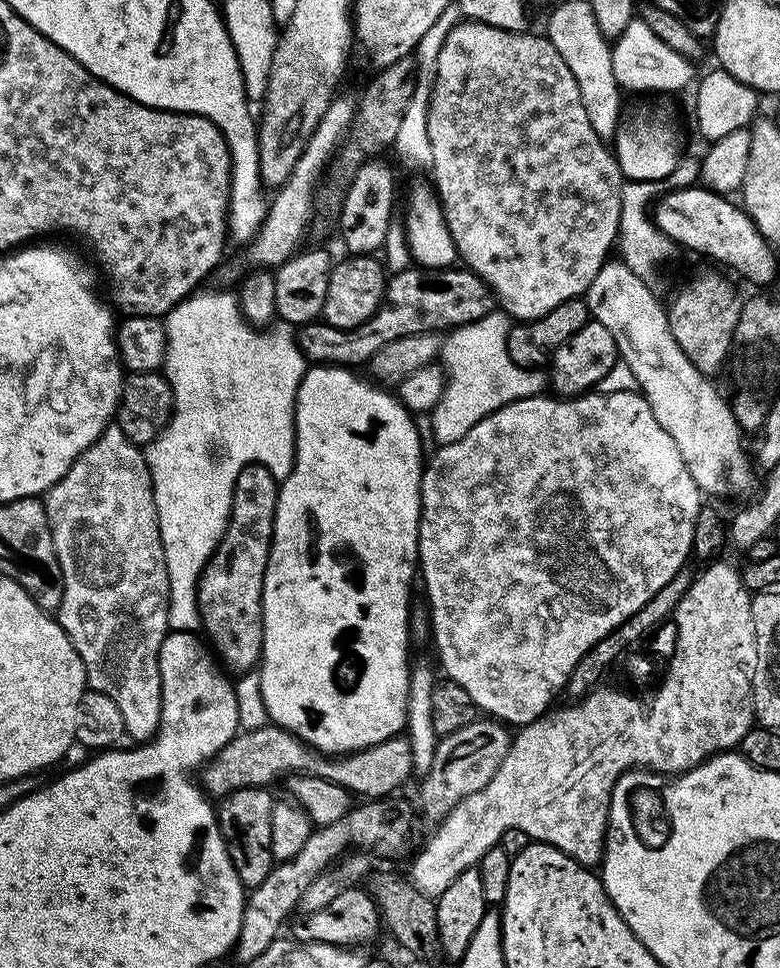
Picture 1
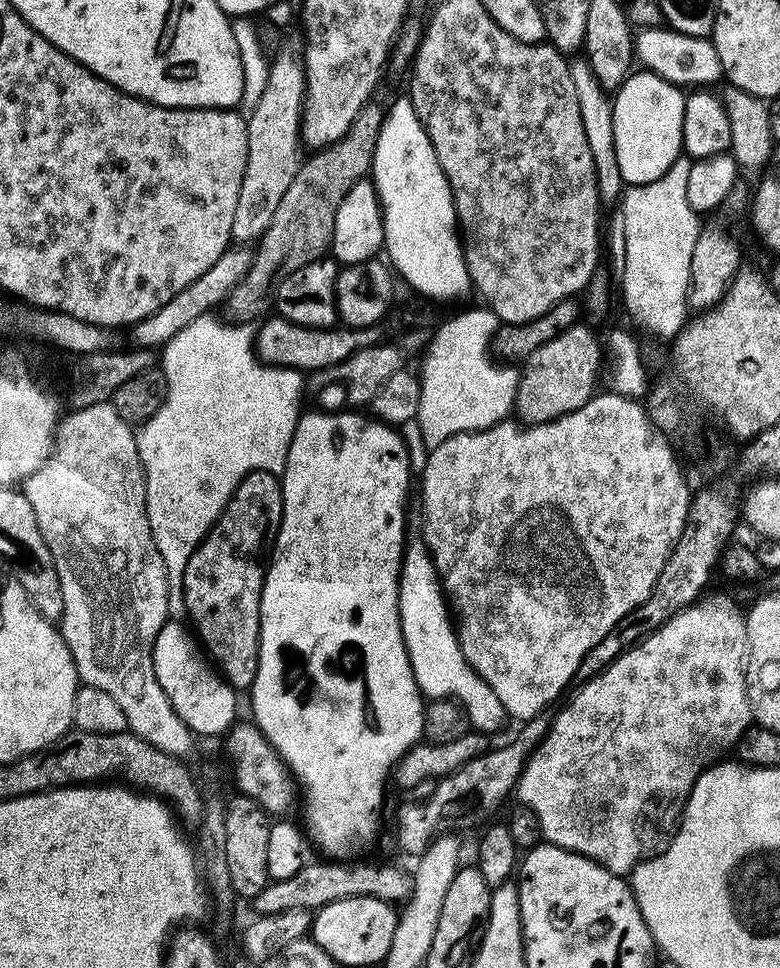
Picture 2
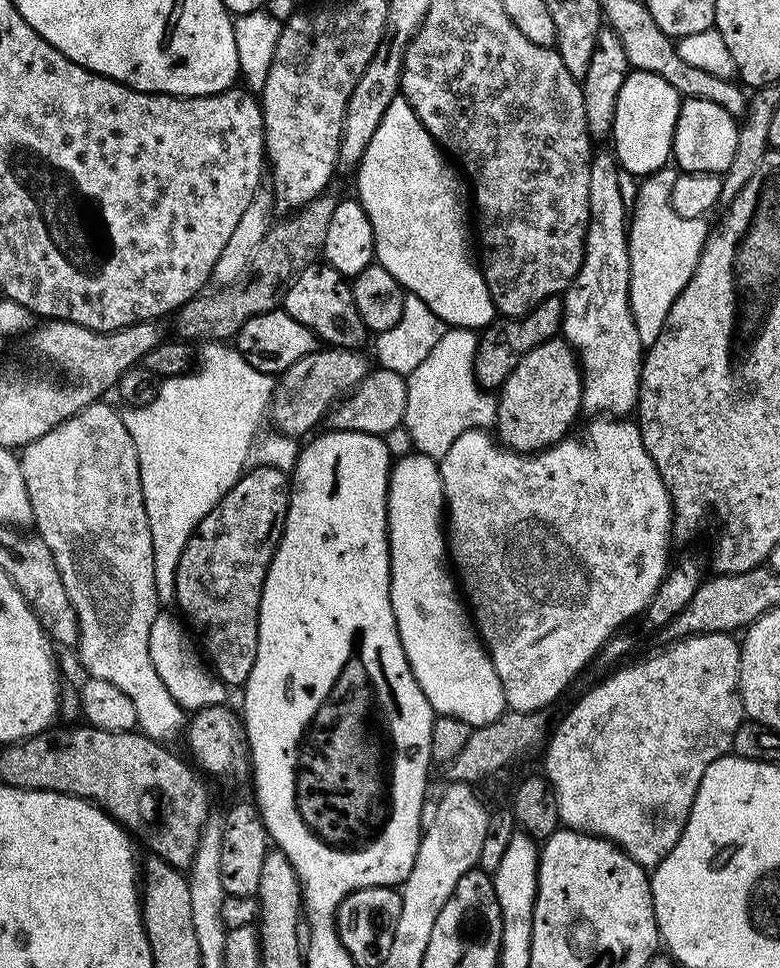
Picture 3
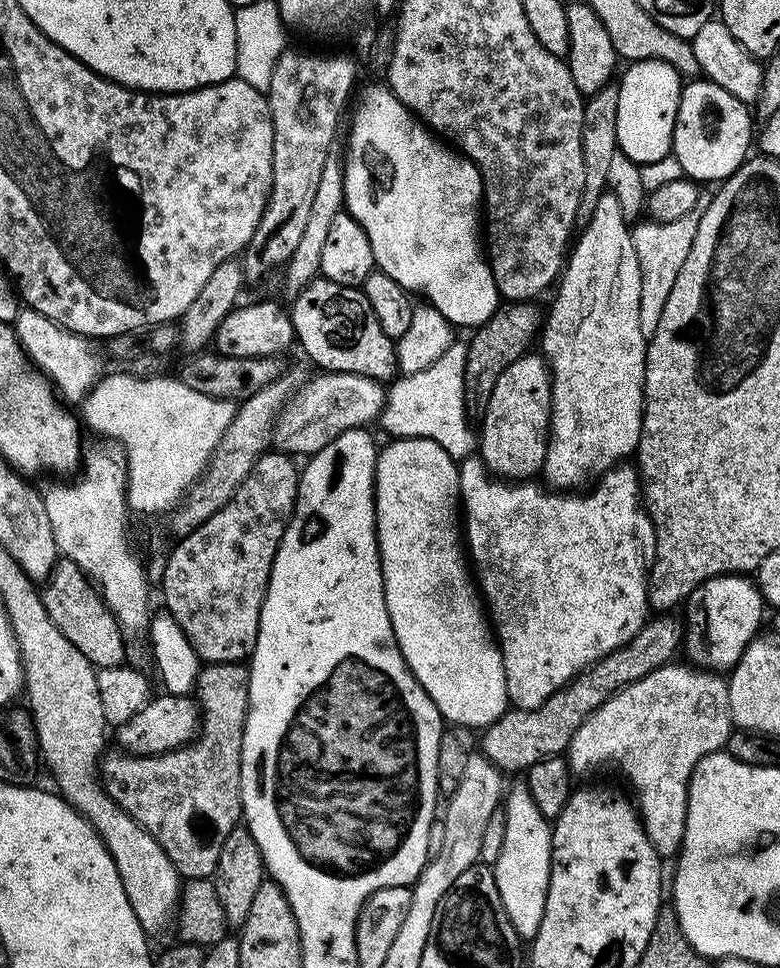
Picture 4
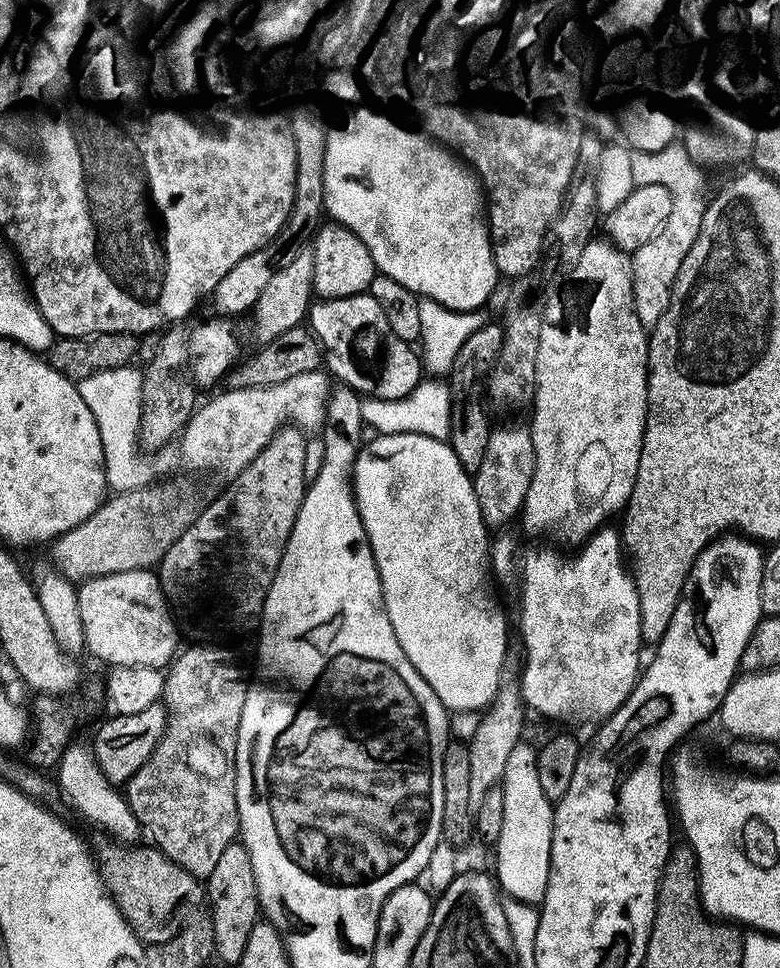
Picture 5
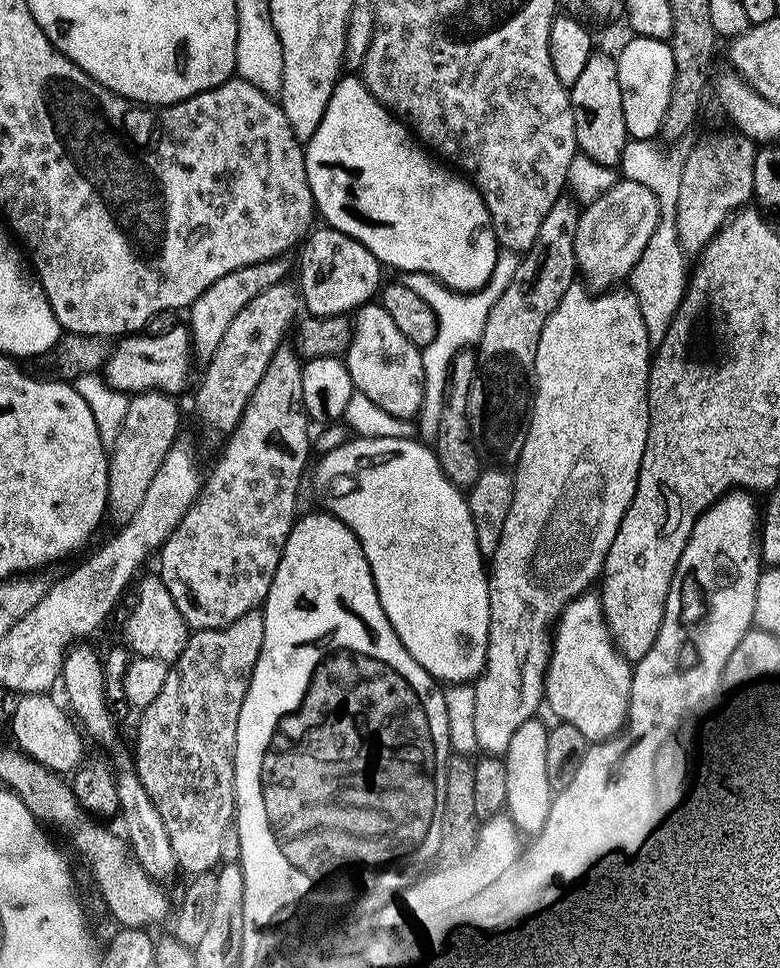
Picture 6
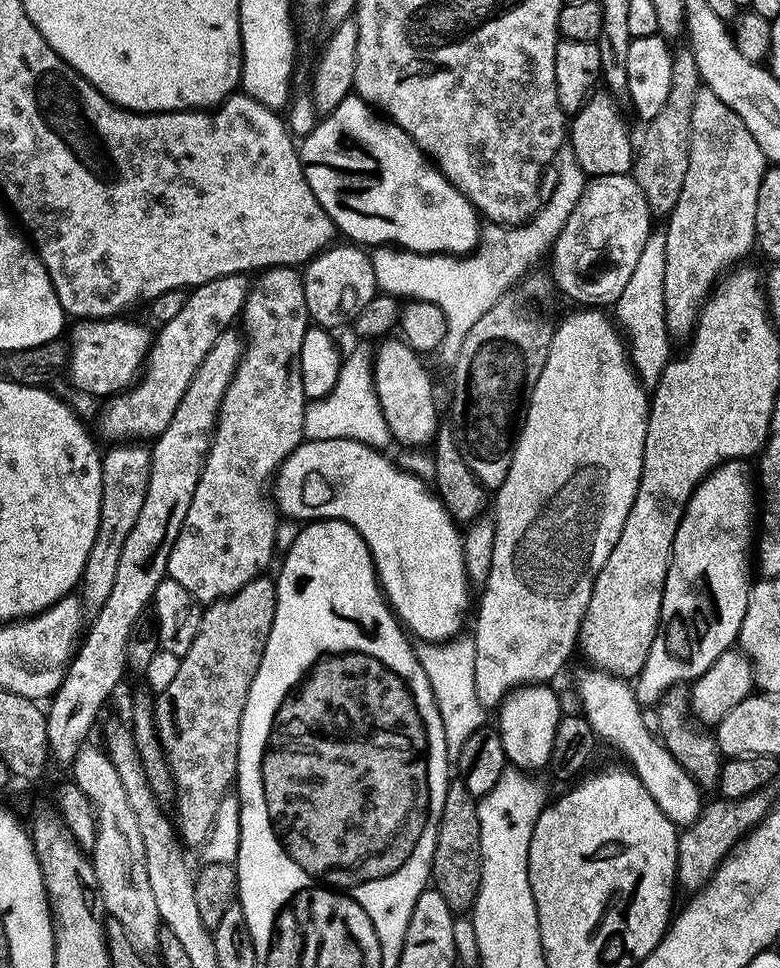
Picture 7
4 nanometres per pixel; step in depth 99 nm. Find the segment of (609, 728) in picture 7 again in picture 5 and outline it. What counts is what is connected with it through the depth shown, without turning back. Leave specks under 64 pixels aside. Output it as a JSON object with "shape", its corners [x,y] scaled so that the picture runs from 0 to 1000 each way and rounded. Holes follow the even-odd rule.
{"shape":[[[779,544],[747,559],[740,574],[717,574],[708,566],[687,566],[674,571],[667,583],[667,661],[672,664],[667,722],[678,732],[713,744],[778,744],[803,725],[823,693],[815,601],[803,586],[796,551]]]}

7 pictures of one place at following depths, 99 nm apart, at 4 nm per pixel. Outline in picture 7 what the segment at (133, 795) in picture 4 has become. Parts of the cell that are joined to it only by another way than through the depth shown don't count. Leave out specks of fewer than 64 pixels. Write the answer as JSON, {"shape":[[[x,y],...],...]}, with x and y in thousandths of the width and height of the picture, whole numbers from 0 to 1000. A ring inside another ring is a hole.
{"shape":[[[338,593],[315,601],[299,616],[265,625],[258,631],[254,655],[249,655],[244,671],[231,679],[223,705],[218,705],[213,717],[199,720],[200,757],[215,785],[224,818],[223,851],[229,867],[247,878],[265,870],[279,833],[285,833],[285,824],[299,813],[310,738],[353,633],[354,600]]]}

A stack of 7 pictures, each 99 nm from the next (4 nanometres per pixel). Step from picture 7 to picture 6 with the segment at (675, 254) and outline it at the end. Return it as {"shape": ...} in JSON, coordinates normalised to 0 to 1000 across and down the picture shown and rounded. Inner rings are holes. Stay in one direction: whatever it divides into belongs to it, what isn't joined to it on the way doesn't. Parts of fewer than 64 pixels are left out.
{"shape":[[[942,134],[913,136],[909,140],[900,142],[887,154],[885,152],[881,154],[874,171],[874,192],[869,192],[869,217],[867,218],[869,246],[878,261],[901,260],[903,255],[917,246],[918,241],[965,206],[967,163],[971,156],[971,150],[960,140]]]}

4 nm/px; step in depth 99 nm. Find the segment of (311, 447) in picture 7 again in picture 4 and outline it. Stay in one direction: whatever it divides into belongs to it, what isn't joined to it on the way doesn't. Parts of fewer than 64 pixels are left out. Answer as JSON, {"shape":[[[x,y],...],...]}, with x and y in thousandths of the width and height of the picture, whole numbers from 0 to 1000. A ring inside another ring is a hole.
{"shape":[[[541,451],[523,454],[508,452],[494,463],[486,464],[482,472],[482,559],[487,569],[487,588],[492,598],[492,617],[495,630],[500,634],[500,643],[505,651],[508,665],[523,685],[523,691],[533,698],[533,702],[546,713],[546,717],[562,729],[565,741],[579,748],[594,748],[606,754],[621,754],[626,749],[635,747],[653,730],[651,710],[649,709],[649,692],[644,684],[641,666],[633,656],[633,650],[623,635],[622,625],[618,623],[617,613],[613,611],[612,600],[603,590],[601,580],[597,577],[596,567],[592,565],[592,541],[587,536],[590,520],[590,499],[587,490],[590,485],[586,476],[581,475],[562,457]]]}

